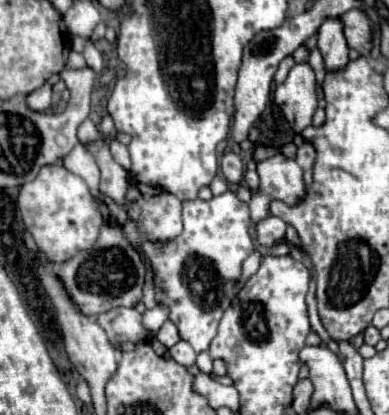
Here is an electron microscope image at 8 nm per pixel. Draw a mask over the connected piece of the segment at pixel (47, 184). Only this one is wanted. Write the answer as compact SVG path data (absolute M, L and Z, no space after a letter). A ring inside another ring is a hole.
M43 166L33 182L25 182L19 190L17 204L27 230L51 262L65 262L77 252L89 250L101 228L101 212L97 210L87 184L59 166Z

